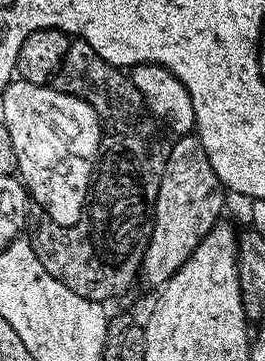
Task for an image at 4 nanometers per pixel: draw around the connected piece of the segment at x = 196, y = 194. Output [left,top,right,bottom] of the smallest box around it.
[141,133,225,288]

